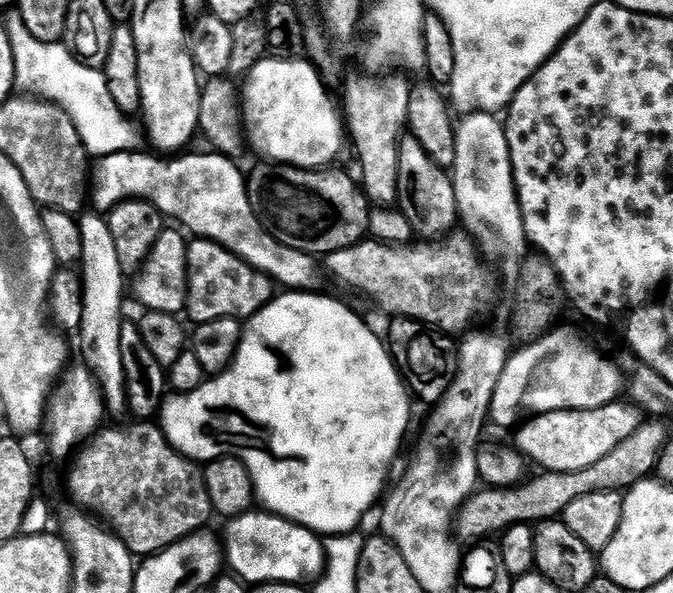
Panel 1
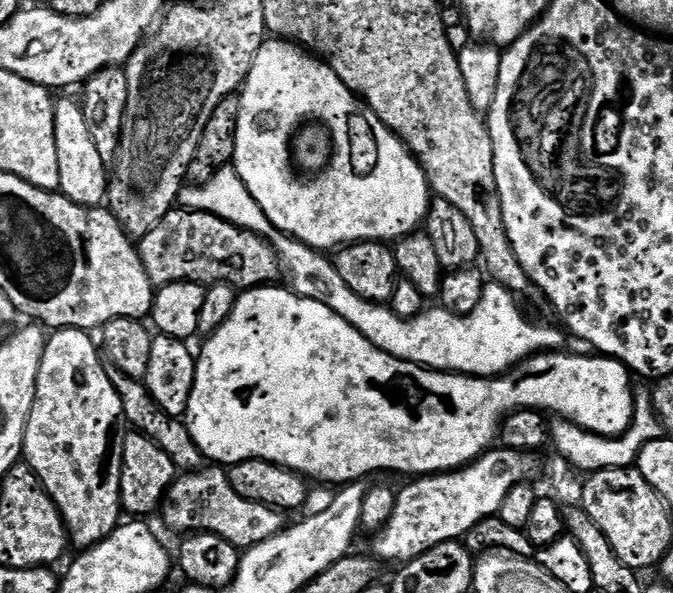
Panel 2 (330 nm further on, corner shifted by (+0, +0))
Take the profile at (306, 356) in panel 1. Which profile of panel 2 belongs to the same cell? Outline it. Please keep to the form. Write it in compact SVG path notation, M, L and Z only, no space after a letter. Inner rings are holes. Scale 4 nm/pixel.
M261 286L259 288L249 288L241 291L236 298L234 306L234 314L230 314L230 318L226 322L222 322L220 329L213 336L207 337L203 341L204 349L199 350L198 359L196 361L196 377L193 382L193 390L190 394L188 410L186 413L186 423L190 434L194 438L194 442L198 446L198 450L202 450L205 461L211 462L216 466L231 466L238 462L246 462L247 460L265 460L266 462L274 462L283 468L294 470L300 476L307 478L312 482L319 482L321 485L327 486L343 486L353 482L363 481L364 476L368 476L371 472L405 472L408 478L419 478L421 476L430 476L438 472L455 472L458 468L463 468L466 464L471 464L473 460L477 460L489 451L497 443L498 433L501 431L505 420L514 412L519 412L521 408L535 408L537 412L545 414L555 414L559 419L569 420L572 424L577 424L579 428L584 428L588 432L597 432L600 436L622 436L624 431L629 428L634 418L634 410L636 409L636 392L632 388L632 380L634 381L633 373L620 360L614 360L611 356L603 354L591 354L592 356L571 356L568 350L557 350L554 352L541 352L533 354L521 364L516 365L511 372L505 372L502 376L493 376L491 378L481 378L479 376L461 376L450 372L438 372L431 368L423 368L420 364L411 364L405 360L394 358L390 354L386 354L382 350L378 350L378 346L374 346L374 342L370 342L366 338L362 338L362 334L358 334L358 330L354 330L354 326L350 326L350 322L346 322L346 318L338 318L338 314L334 314L334 310L330 310L330 306L322 306L322 302L314 302L310 298L302 298L298 293L289 290L287 287L281 286Z

